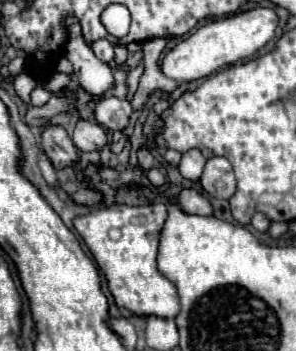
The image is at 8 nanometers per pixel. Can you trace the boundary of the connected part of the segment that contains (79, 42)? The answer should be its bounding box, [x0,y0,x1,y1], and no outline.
[65,17,115,97]

